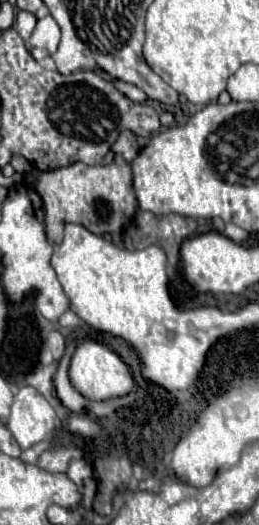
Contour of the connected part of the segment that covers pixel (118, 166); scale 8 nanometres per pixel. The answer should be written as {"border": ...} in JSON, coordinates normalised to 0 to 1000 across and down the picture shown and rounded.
{"border":[[[290,309],[220,324],[158,328],[135,362],[166,377],[174,442],[197,465],[228,465],[243,457],[251,423],[320,427],[367,446],[436,446],[483,438],[529,400],[514,331],[490,309],[429,309],[405,316],[336,316],[320,309]]]}

